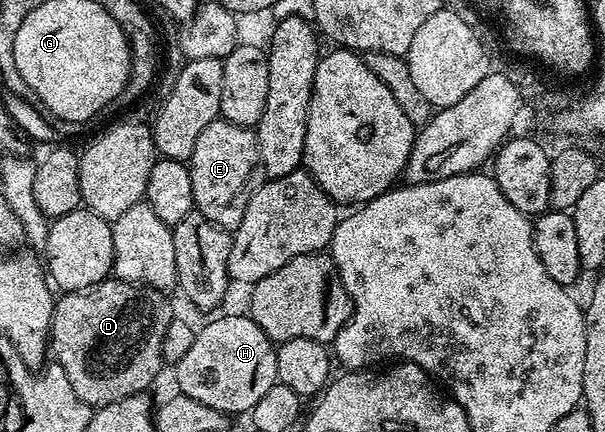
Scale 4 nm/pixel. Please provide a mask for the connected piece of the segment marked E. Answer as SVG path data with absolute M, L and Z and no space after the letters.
M221 118L208 122L196 141L196 150L192 150L188 167L196 211L216 226L227 230L238 228L252 194L264 183L266 176L260 162L257 131Z

